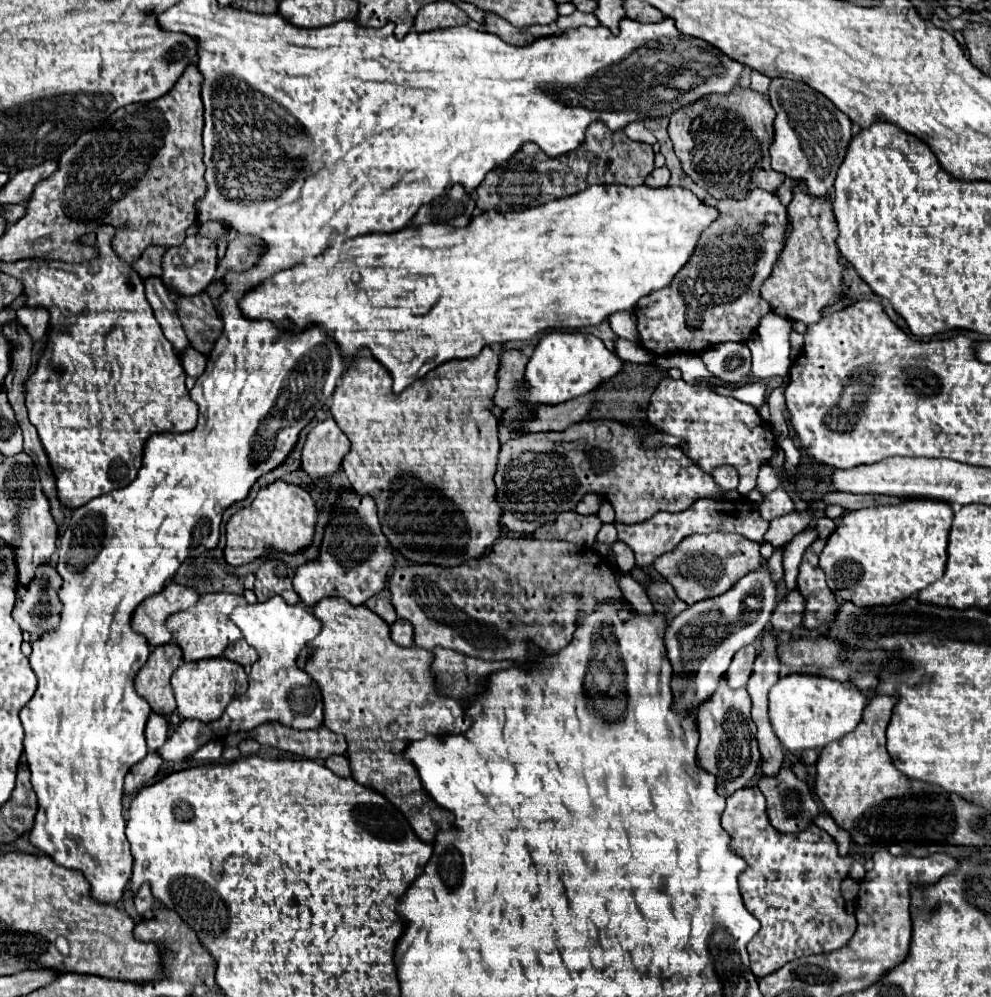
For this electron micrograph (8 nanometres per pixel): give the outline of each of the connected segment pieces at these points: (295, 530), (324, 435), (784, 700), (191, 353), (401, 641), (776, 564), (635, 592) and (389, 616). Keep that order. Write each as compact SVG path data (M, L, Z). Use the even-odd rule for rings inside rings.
M273 481L267 487L261 487L249 507L239 509L225 527L227 545L223 549L225 561L229 565L243 565L261 557L265 551L285 551L297 553L307 547L313 539L313 527L317 521L317 507L311 495L293 483Z
M331 417L317 421L317 425L307 433L301 453L301 467L313 479L327 477L339 469L347 449L349 439Z
M785 675L769 691L771 727L789 751L821 749L833 741L839 741L857 727L865 705L867 699L859 689L847 689L839 681L815 675Z
M193 347L183 349L181 355L179 355L179 359L181 359L181 365L183 365L185 373L191 375L191 377L199 377L199 373L203 373L205 363L207 363L207 357L201 355L199 351L195 351Z
M397 619L391 625L391 639L401 647L411 647L413 645L413 627L411 627L411 623L407 623L403 619Z
M777 547L769 559L769 569L771 569L775 581L781 581L781 577L783 577L783 557L781 555L783 555L783 547Z
M628 573L628 581L617 581L624 598L639 613L651 614L654 612L651 601L643 587Z
M371 597L367 603L365 603L373 613L377 613L387 625L391 625L395 619L397 619L397 613L393 609L393 605L389 603L389 599L379 599L379 597Z

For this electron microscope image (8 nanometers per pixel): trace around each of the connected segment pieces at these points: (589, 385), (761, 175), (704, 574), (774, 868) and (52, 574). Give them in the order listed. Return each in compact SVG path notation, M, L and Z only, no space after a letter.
M551 331L541 337L537 343L525 371L525 381L529 383L529 393L523 393L523 401L527 407L533 407L537 403L563 403L567 399L585 395L593 391L599 383L611 379L619 369L623 361L613 355L605 343L595 335L585 333L563 333L563 331Z
M735 87L729 95L709 95L699 99L695 105L689 105L687 109L681 109L679 113L671 115L669 123L669 137L675 147L675 155L679 157L683 171L709 195L715 199L743 199L747 193L755 187L765 191L777 191L779 185L785 181L783 173L777 173L771 169L771 157L769 157L769 145L773 137L773 119L775 109L771 107L769 99L753 89Z
M715 531L711 535L685 537L677 545L677 549L661 555L653 565L675 587L675 593L687 605L693 605L695 601L725 593L739 577L755 569L759 561L761 561L761 555L759 555L757 541L751 541L737 533Z
M757 785L743 787L727 797L721 825L733 837L733 849L747 859L747 869L739 875L739 887L747 911L761 921L761 929L747 945L753 975L765 977L795 957L827 953L847 945L857 929L857 919L845 911L841 883L845 881L853 859L839 855L839 845L827 831L819 829L817 825L809 825L805 831L793 835L775 831L767 819L765 797Z
M51 563L39 565L31 583L17 595L13 617L21 629L31 633L31 641L37 641L41 633L53 631L61 623L63 603L59 601L59 589L63 585L61 575Z

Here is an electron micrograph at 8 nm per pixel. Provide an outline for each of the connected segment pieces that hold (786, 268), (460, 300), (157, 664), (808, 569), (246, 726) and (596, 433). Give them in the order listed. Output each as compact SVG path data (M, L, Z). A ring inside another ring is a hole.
M803 181L793 185L793 201L787 205L791 231L785 247L773 267L771 277L763 283L763 299L771 305L771 311L787 321L803 321L805 325L817 323L827 305L839 301L843 295L843 271L845 265L839 261L837 251L837 219L831 207L831 197L813 197Z
M593 185L587 187L581 193L549 201L547 205L539 205L529 211L519 211L519 213L495 213L487 211L469 221L467 227L455 229L449 225L409 225L403 227L395 233L371 233L371 235L359 235L355 239L347 239L343 243L335 243L329 247L325 253L315 257L307 265L295 265L295 269L285 269L283 273L277 273L271 277L271 281L263 281L259 289L251 289L247 297L241 301L243 313L249 317L267 317L275 321L283 321L283 327L289 329L305 329L311 323L323 325L327 331L331 331L331 337L339 343L343 355L347 361L355 357L357 349L369 347L373 357L385 365L385 369L393 377L393 391L401 393L407 389L415 379L423 377L437 365L451 361L451 359L469 359L477 357L479 351L485 345L503 345L507 341L521 341L521 339L531 339L533 335L545 331L545 329L557 329L557 327L589 327L589 325L599 325L605 319L609 319L617 311L631 311L635 303L657 291L667 287L675 273L687 263L687 259L693 255L695 245L701 237L701 233L719 217L719 211L711 205L705 205L697 195L693 195L689 189L677 187L677 185L667 185L667 187L649 187L649 185L639 185L639 187L629 187L629 185Z
M175 643L159 645L151 651L145 667L135 677L137 693L151 705L159 715L169 717L175 709L175 697L169 685L171 673L181 665L181 649Z
M818 538L807 547L797 575L797 589L807 599L803 627L815 631L825 629L825 625L833 621L835 609L839 609L833 591L827 587L825 573L819 567L819 555L825 547L826 540Z
M273 595L265 603L247 603L243 607L235 607L231 621L241 629L245 641L259 653L259 659L251 665L249 689L241 697L231 701L231 705L227 705L223 717L219 717L217 723L183 719L159 749L159 755L165 757L165 761L187 759L209 741L223 739L229 733L249 733L267 721L275 721L297 731L317 729L323 723L323 701L319 687L305 671L297 669L295 665L295 659L305 643L315 639L321 631L317 617L313 617L303 607L287 605L281 595Z
M611 419L579 421L561 433L527 433L501 443L495 487L503 509L501 525L509 531L533 533L563 511L573 511L581 497L597 493L613 503L615 521L641 523L659 511L685 511L697 499L715 497L719 485L691 465L679 447L645 449L635 429Z

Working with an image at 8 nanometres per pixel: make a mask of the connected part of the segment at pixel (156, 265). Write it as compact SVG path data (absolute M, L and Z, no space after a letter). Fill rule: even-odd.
M149 245L143 255L133 263L133 269L141 275L141 277L151 277L151 275L159 275L161 273L161 257L167 249L159 247L159 245Z

